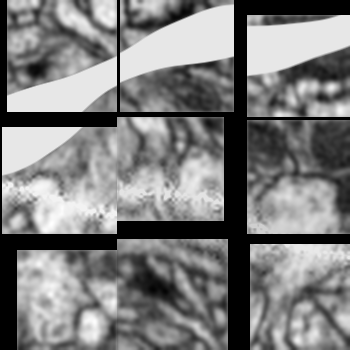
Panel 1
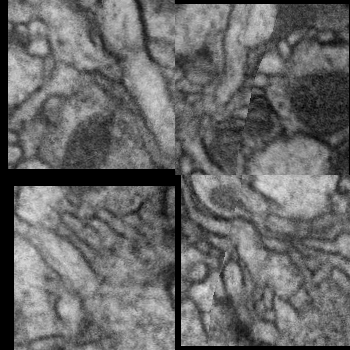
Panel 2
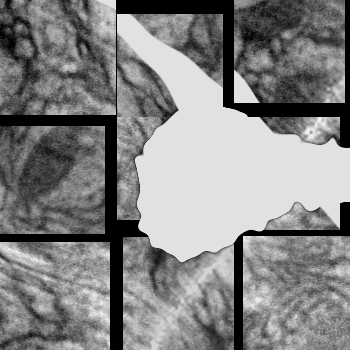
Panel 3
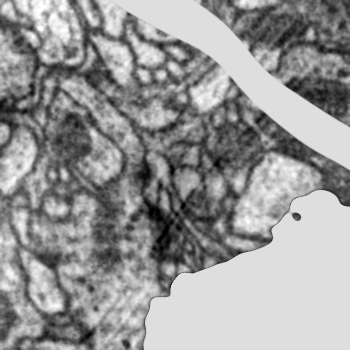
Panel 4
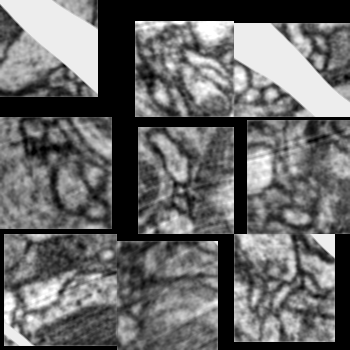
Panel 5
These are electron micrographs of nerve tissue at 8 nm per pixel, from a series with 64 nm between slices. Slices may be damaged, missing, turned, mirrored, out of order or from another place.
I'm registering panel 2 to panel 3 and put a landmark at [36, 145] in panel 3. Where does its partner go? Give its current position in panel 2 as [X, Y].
[74, 130]

